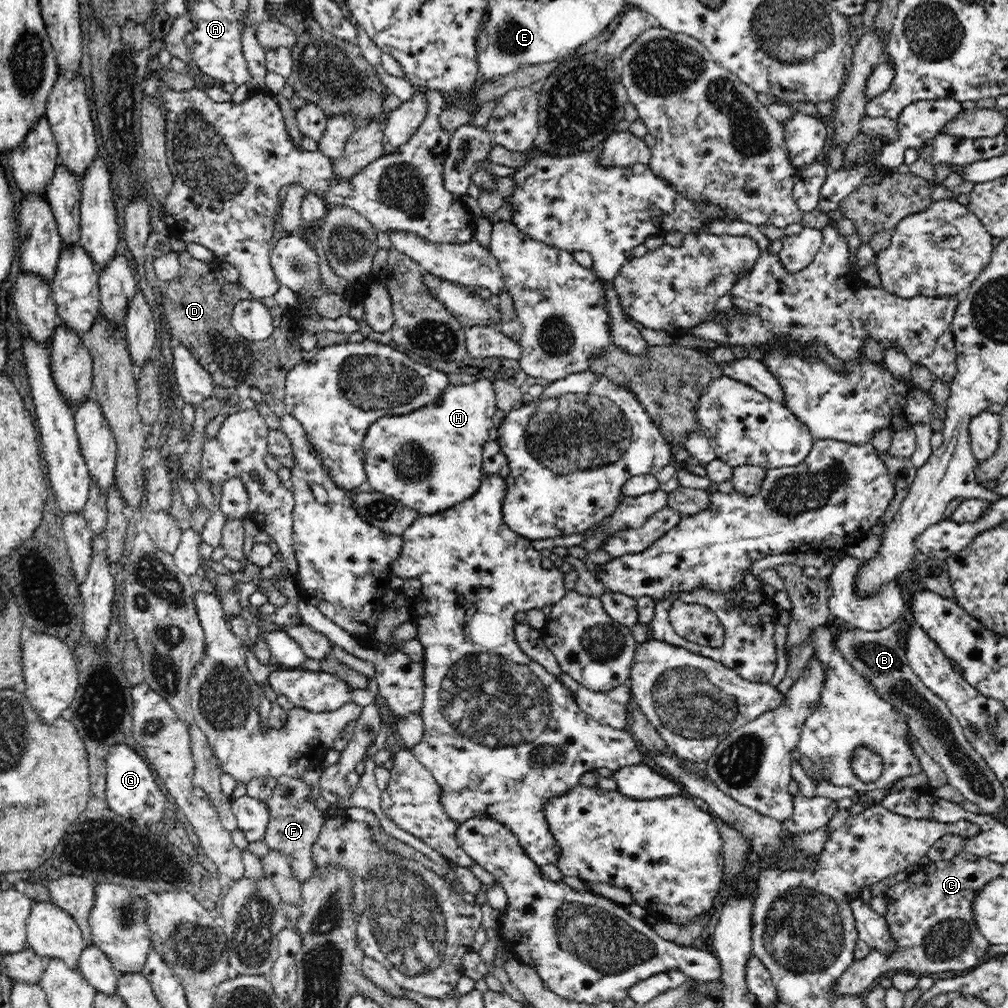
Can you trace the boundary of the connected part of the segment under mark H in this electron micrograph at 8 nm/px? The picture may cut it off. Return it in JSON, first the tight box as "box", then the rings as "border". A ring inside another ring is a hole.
{"box":[363,379,497,516],"border":[[[480,379],[474,381],[472,384],[462,384],[460,386],[449,384],[446,388],[444,388],[444,392],[440,394],[440,398],[437,399],[436,403],[430,403],[428,406],[418,408],[418,410],[414,410],[405,415],[383,416],[382,418],[375,420],[369,426],[368,432],[366,432],[366,436],[363,441],[364,468],[370,486],[372,486],[375,491],[381,492],[386,496],[400,501],[409,509],[416,510],[419,516],[442,513],[443,510],[448,510],[454,505],[458,505],[462,501],[466,501],[467,498],[474,496],[476,490],[479,489],[481,478],[485,476],[482,471],[482,449],[484,443],[490,440],[489,430],[493,428],[492,416],[496,414],[497,410],[496,393],[494,392],[492,382],[493,380],[490,379]]]}

